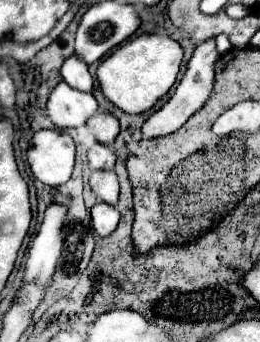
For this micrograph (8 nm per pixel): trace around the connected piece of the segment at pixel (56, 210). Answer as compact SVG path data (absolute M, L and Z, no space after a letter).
M51 203L45 209L39 233L31 243L23 281L39 281L41 285L47 285L51 281L51 275L55 271L55 265L61 257L65 243L63 221L65 221L65 205Z

